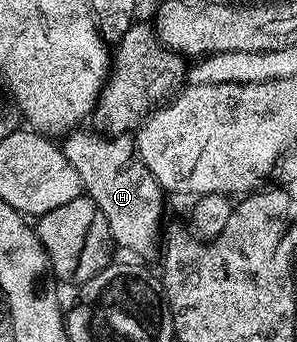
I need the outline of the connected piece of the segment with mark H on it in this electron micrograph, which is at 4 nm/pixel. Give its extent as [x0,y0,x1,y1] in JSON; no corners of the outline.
[60,130,164,260]

